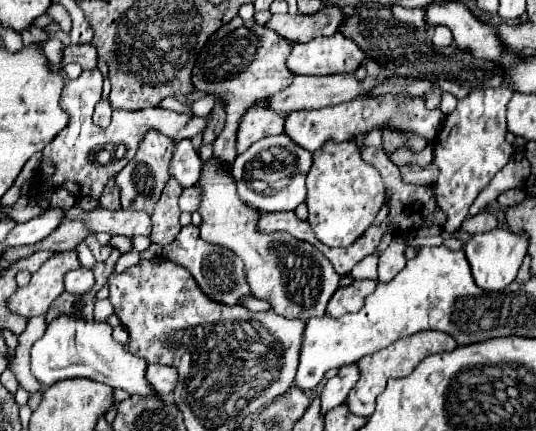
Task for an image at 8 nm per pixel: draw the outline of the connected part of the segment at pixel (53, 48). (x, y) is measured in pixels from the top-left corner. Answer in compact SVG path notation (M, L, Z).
M47 39L41 43L43 53L52 63L60 63L62 61L63 43L57 39Z

